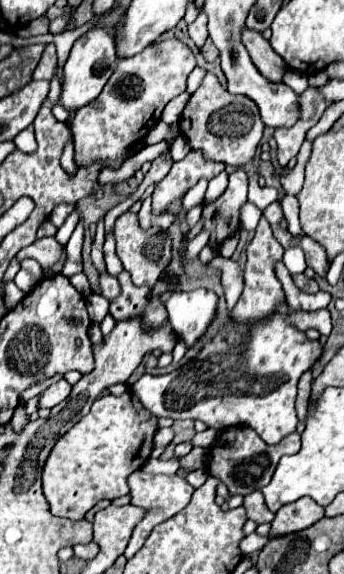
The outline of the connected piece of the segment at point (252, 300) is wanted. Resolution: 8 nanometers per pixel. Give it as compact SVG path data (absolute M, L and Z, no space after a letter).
M261 217L259 225L255 229L255 237L247 245L247 265L243 271L243 293L241 293L241 297L233 309L233 317L237 321L269 317L273 313L273 307L285 301L283 291L281 291L281 283L277 281L277 277L273 273L273 263L277 263L281 257L283 257L283 247L273 237L267 219Z

